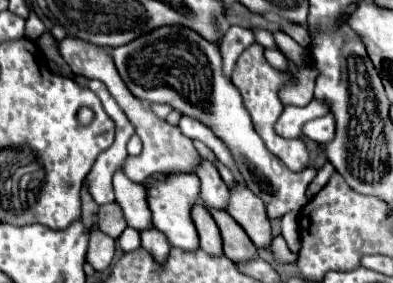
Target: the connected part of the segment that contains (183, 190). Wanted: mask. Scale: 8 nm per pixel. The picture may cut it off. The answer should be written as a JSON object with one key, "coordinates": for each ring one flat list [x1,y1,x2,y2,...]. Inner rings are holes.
{"coordinates":[[172,173,168,181,160,181,160,185,144,185,146,187,146,201,152,213,152,225,162,231,172,247,180,247,184,251,198,249,198,233,190,217,192,205,200,197,200,181,194,173]]}

